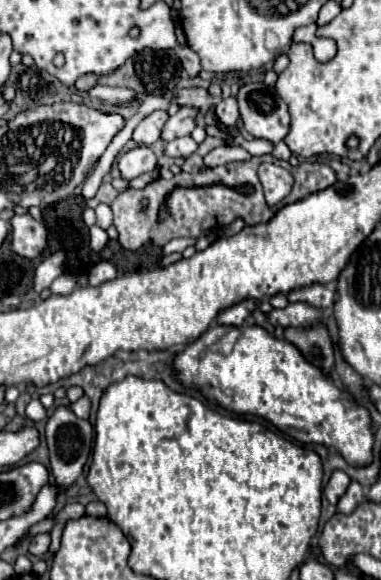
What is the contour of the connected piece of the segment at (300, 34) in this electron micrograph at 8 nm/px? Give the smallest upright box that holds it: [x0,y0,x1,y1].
[293,24,317,42]

